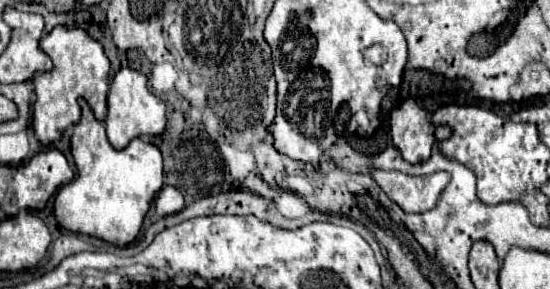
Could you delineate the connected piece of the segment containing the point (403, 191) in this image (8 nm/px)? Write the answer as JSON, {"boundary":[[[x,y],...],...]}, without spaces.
{"boundary":[[[375,168],[371,176],[405,212],[427,212],[437,204],[437,196],[441,196],[445,184],[449,184],[449,174],[443,170],[427,176],[409,176],[399,170]]]}

